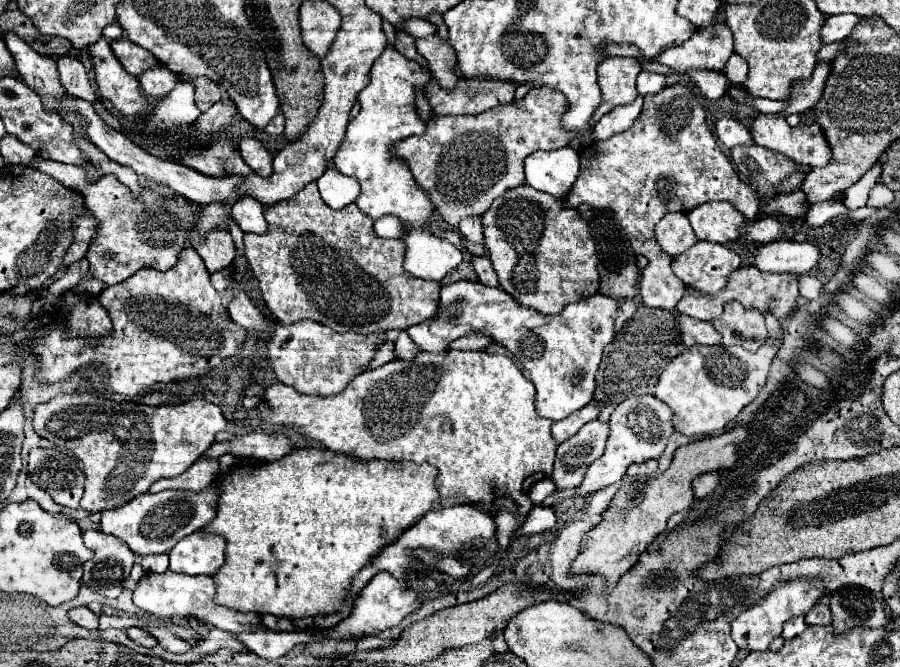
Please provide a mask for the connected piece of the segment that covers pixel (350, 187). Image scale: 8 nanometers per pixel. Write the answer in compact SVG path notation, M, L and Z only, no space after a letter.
M328 168L317 180L320 195L333 209L341 209L351 203L360 193L357 179L343 175L335 168Z

